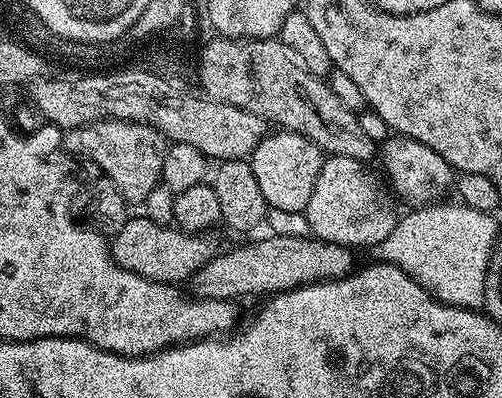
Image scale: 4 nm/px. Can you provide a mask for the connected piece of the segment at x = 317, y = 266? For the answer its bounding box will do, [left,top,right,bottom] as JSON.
[188,234,356,302]

